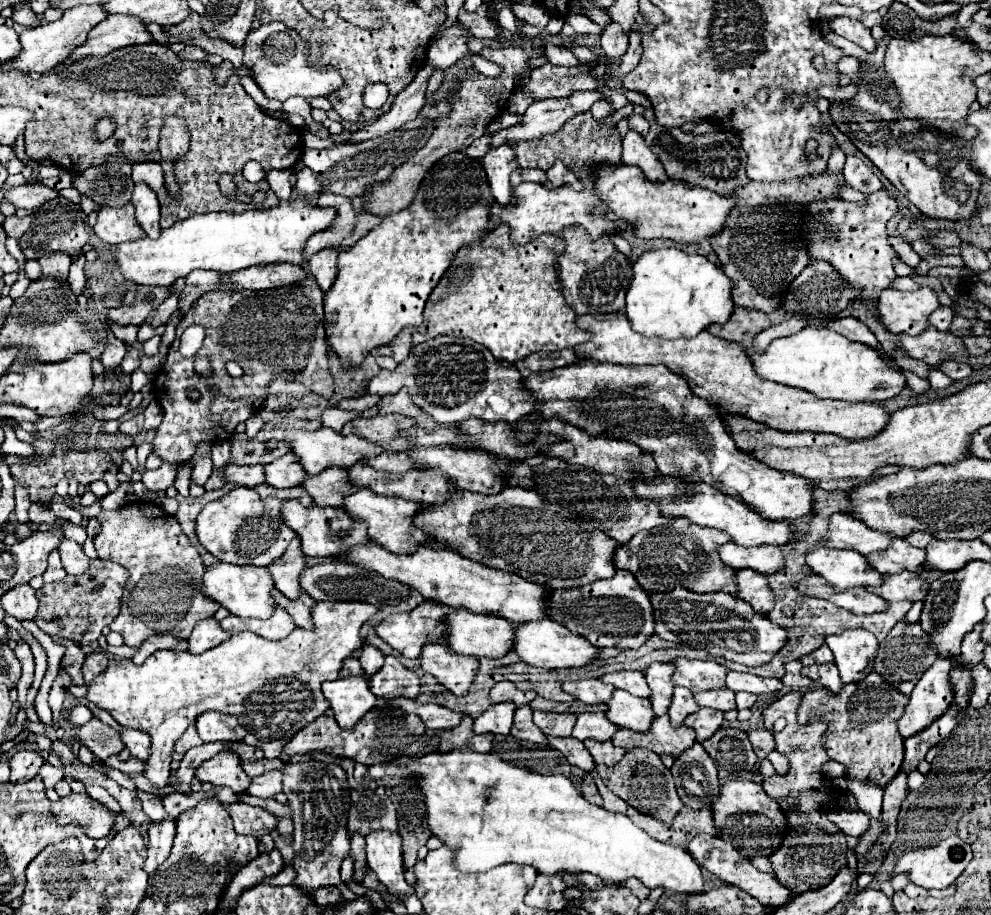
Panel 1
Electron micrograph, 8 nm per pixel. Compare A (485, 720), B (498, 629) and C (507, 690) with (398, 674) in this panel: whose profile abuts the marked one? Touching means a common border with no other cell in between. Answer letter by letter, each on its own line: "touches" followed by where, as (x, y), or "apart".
A: apart
B: apart
C: apart

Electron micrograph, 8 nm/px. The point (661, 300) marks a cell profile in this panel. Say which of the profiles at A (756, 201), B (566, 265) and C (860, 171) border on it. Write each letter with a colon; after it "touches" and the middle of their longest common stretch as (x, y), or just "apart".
A: touches (732, 285)
B: touches (629, 284)
C: apart

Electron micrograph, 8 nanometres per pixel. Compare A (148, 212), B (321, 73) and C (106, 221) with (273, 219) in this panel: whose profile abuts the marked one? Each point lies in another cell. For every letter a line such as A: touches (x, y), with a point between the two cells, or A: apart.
A: touches (152, 237)
B: apart
C: touches (128, 241)

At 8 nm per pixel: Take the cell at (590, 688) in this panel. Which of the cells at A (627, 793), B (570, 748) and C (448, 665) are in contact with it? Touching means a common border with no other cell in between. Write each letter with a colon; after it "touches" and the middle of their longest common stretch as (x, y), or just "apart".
A: apart
B: apart
C: apart

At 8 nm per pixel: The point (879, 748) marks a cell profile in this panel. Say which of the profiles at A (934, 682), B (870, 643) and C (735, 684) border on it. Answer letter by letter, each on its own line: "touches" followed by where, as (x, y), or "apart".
A: touches (900, 717)
B: touches (859, 680)
C: apart

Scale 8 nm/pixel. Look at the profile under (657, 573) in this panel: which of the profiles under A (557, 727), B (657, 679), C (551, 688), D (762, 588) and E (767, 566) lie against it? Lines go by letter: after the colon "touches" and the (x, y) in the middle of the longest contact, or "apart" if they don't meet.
A: apart
B: apart
C: apart
D: touches (735, 583)
E: touches (721, 559)

